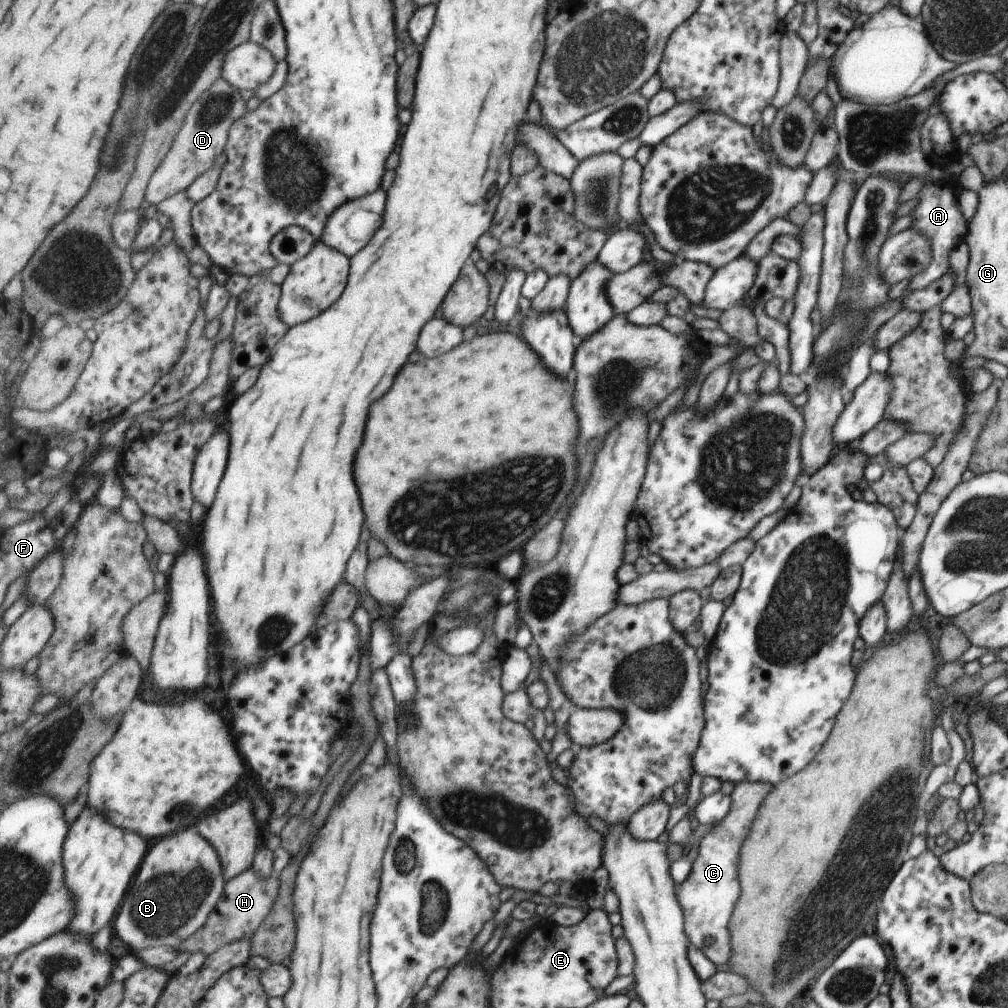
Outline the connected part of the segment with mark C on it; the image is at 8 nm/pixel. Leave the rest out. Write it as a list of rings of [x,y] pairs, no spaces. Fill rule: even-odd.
[[[747,781],[734,785],[729,794],[731,806],[728,813],[701,836],[697,844],[697,857],[692,862],[689,874],[678,884],[678,901],[682,907],[686,933],[691,934],[691,944],[699,946],[699,950],[720,969],[726,968],[732,956],[727,922],[735,900],[739,898],[739,848],[743,846],[749,826],[755,822],[755,816],[759,814],[763,800],[767,798],[767,792],[770,794],[771,788],[771,783]]]

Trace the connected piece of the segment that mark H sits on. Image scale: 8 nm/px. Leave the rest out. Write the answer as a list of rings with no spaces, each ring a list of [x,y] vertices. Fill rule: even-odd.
[[[253,868],[227,882],[215,914],[211,914],[209,924],[203,926],[203,930],[199,930],[199,950],[203,950],[209,956],[219,950],[219,946],[227,946],[239,940],[255,941],[257,930],[276,904],[279,888],[279,874],[260,877]],[[225,920],[229,920],[229,924],[223,924]]]

